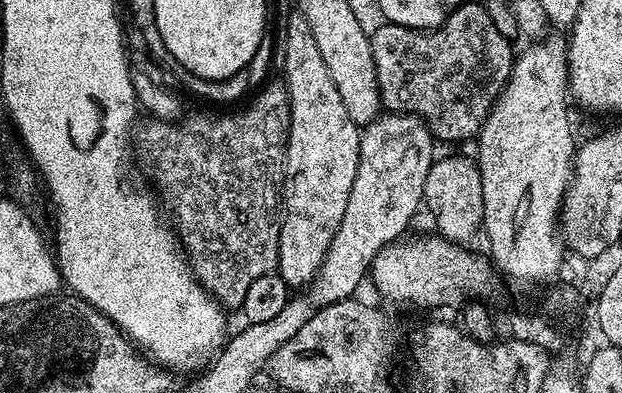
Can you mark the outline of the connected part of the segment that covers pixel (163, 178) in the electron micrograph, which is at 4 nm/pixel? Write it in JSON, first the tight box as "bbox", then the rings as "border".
{"bbox":[139,83,291,310],"border":[[[268,83],[255,97],[252,98],[251,104],[247,104],[244,108],[239,108],[236,112],[227,112],[231,110],[215,110],[219,112],[199,112],[196,116],[184,115],[178,122],[169,120],[156,120],[152,119],[151,124],[147,124],[139,132],[139,156],[141,159],[142,167],[155,168],[155,176],[159,176],[159,184],[163,184],[163,192],[167,192],[167,200],[171,200],[171,208],[175,208],[175,216],[179,216],[179,228],[181,230],[181,242],[183,243],[183,251],[187,254],[187,263],[191,265],[191,272],[194,274],[199,285],[216,301],[218,304],[223,305],[224,309],[235,310],[242,309],[245,302],[245,294],[249,294],[249,286],[253,286],[253,282],[257,282],[257,278],[262,276],[272,275],[279,266],[279,225],[281,223],[281,173],[283,171],[283,153],[287,147],[287,127],[291,125],[291,103],[287,97],[287,89],[282,83],[271,84]]]}

